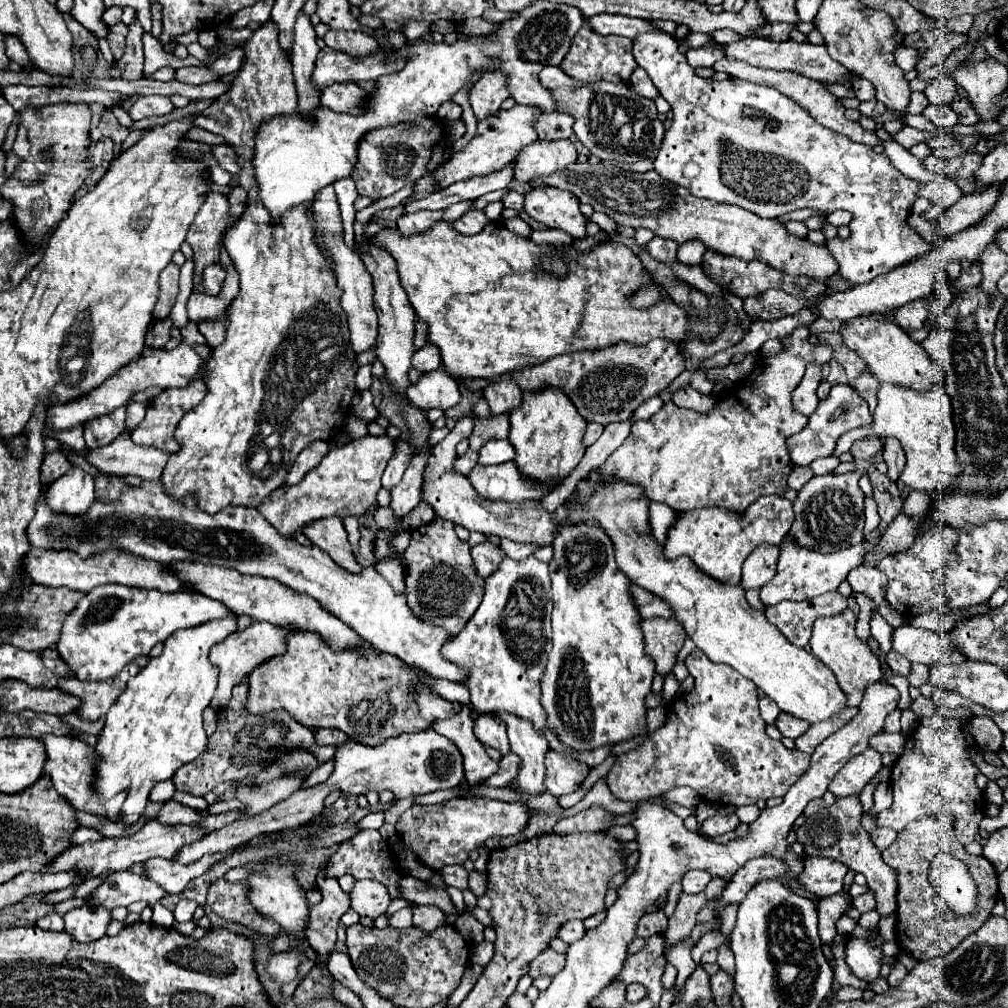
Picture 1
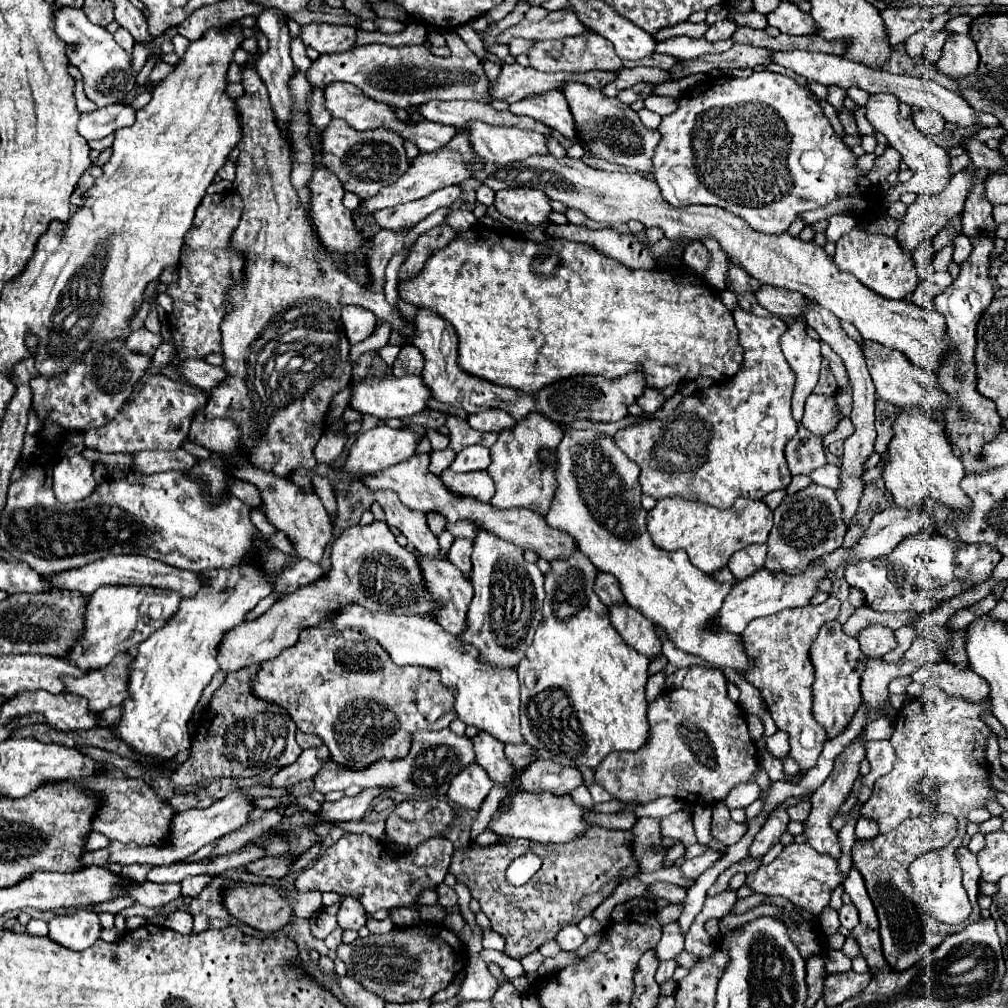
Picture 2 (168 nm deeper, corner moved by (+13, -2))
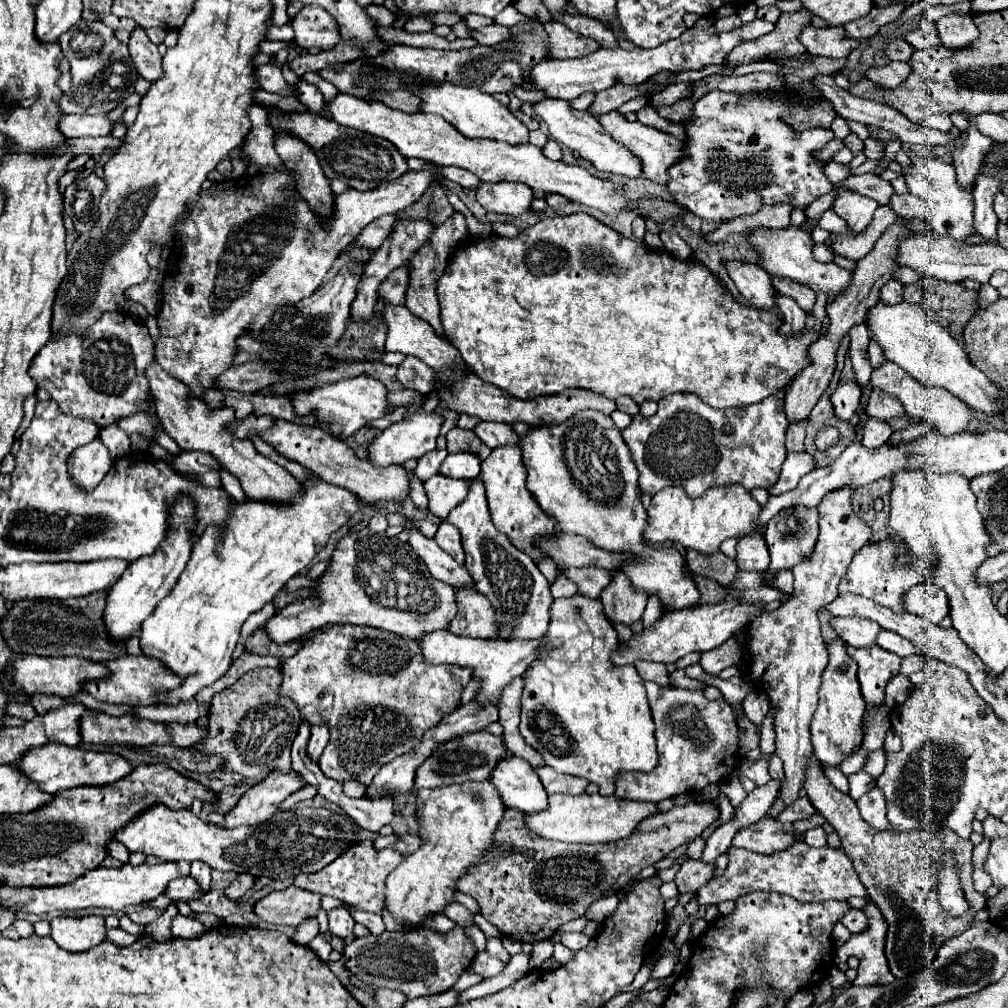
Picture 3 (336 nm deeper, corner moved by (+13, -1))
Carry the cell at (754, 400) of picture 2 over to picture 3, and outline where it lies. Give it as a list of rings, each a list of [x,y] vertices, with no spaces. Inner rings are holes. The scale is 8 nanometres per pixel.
[[[678,392],[660,400],[658,412],[654,416],[650,418],[634,416],[632,424],[626,430],[622,430],[622,436],[640,472],[638,484],[644,494],[654,496],[666,486],[682,486],[690,498],[696,498],[702,496],[712,486],[740,484],[746,490],[770,488],[778,480],[786,456],[786,446],[784,446],[786,430],[788,430],[788,420],[784,414],[784,392],[776,392],[758,404],[750,404],[738,410],[736,408],[716,410],[704,404],[696,394]]]

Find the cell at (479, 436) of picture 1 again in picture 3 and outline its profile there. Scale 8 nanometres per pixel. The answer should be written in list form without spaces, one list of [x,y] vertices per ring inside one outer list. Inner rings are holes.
[[[452,428],[446,434],[448,440],[448,454],[458,454],[458,452],[472,452],[480,460],[486,460],[492,450],[488,450],[480,438],[472,430],[462,430],[462,428]]]

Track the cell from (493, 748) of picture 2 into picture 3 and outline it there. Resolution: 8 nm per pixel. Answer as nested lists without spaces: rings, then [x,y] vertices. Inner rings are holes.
[[[510,756],[500,760],[490,782],[498,788],[506,808],[516,808],[526,814],[548,808],[548,794],[544,792],[544,786],[540,784],[534,768],[522,758]]]

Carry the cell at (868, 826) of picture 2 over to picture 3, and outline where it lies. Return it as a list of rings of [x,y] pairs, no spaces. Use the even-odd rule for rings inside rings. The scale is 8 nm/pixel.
[[[872,788],[868,790],[858,802],[858,810],[862,814],[862,818],[872,824],[878,830],[884,830],[890,826],[888,818],[886,818],[886,800],[884,800],[884,792],[880,792],[880,788]]]

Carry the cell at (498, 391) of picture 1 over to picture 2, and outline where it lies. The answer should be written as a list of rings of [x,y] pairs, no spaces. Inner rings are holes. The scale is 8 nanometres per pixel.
[[[484,409],[484,413],[472,413],[468,415],[468,423],[478,431],[502,431],[516,425],[504,409]]]

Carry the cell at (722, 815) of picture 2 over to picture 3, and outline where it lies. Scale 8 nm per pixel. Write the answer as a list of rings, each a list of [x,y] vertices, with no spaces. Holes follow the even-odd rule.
[[[764,817],[758,824],[742,828],[732,840],[732,846],[770,856],[770,854],[782,852],[784,848],[790,848],[798,840],[800,838],[796,836],[792,823]]]

